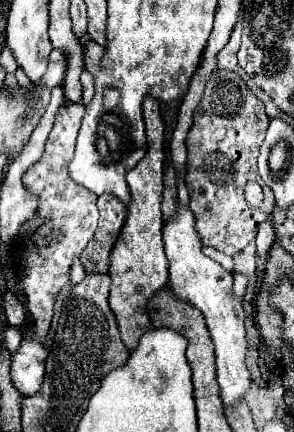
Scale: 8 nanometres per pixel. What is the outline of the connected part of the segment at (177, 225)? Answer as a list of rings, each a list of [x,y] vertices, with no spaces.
[[[181,204],[177,206],[175,216],[165,220],[163,242],[165,242],[165,254],[169,258],[169,286],[175,290],[179,298],[187,300],[189,304],[193,304],[203,312],[215,344],[217,382],[221,386],[221,400],[225,406],[233,406],[239,398],[245,396],[251,384],[249,370],[245,366],[245,354],[247,354],[245,314],[241,300],[233,294],[233,274],[203,254],[201,236],[195,230],[195,214]]]

